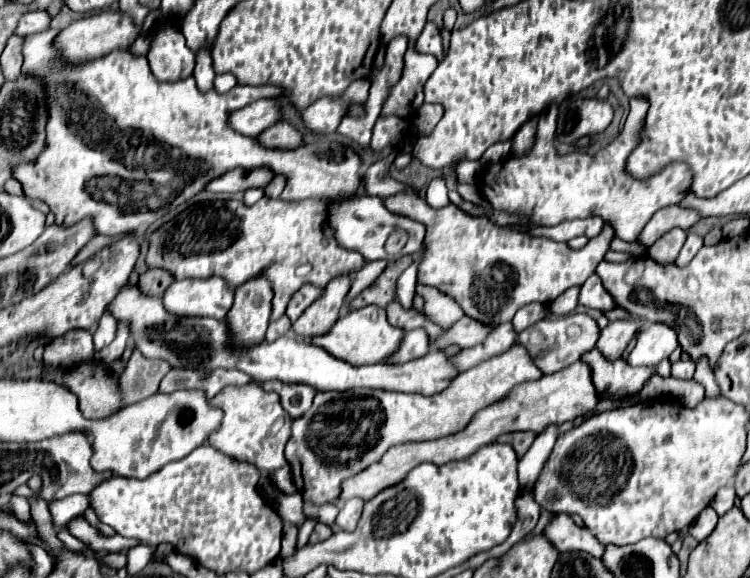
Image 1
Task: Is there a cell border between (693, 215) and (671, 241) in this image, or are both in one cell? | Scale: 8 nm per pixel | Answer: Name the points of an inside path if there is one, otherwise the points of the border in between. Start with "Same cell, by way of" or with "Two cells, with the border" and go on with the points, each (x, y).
Two cells, with the border (647, 249), (658, 238), (672, 230), (672, 228), (681, 228), (687, 233)

